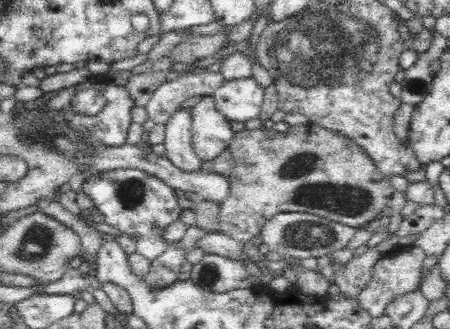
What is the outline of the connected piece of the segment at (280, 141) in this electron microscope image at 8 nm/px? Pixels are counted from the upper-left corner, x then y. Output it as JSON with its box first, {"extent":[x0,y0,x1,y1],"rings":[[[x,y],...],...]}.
{"extent":[218,122,394,243],"rings":[[[310,122],[307,126],[301,126],[301,128],[292,126],[285,132],[266,129],[264,126],[253,130],[245,128],[233,134],[233,140],[231,140],[228,149],[234,158],[235,168],[232,170],[231,174],[226,177],[229,183],[229,195],[220,203],[218,231],[242,243],[252,239],[256,234],[261,232],[262,226],[278,212],[310,212],[311,214],[316,214],[317,216],[322,216],[323,218],[346,224],[347,226],[361,228],[366,223],[373,222],[373,217],[389,204],[394,193],[389,179],[380,173],[380,170],[375,166],[371,158],[369,158],[350,138],[347,138],[347,135],[341,134],[338,131],[327,130],[315,123]]]}

